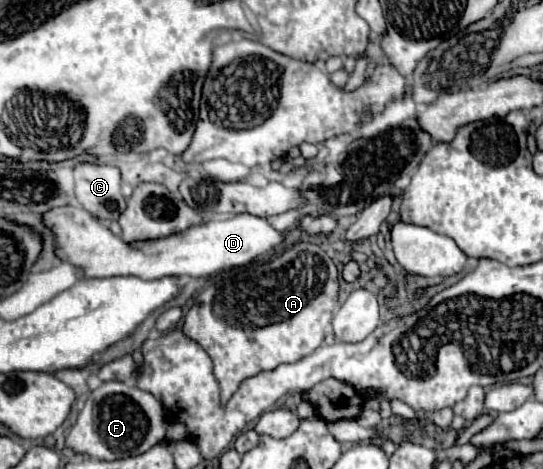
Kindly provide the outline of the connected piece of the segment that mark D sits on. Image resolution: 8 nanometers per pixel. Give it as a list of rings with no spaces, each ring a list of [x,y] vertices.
[[[60,206],[42,214],[46,228],[54,232],[54,252],[60,260],[76,266],[88,278],[108,276],[136,276],[142,280],[158,280],[166,276],[190,276],[202,278],[218,270],[250,264],[260,254],[268,252],[282,242],[282,234],[276,232],[266,220],[250,214],[236,214],[226,220],[210,220],[206,224],[194,224],[178,234],[170,234],[156,240],[124,242],[112,234],[98,218],[90,216],[80,206]]]

